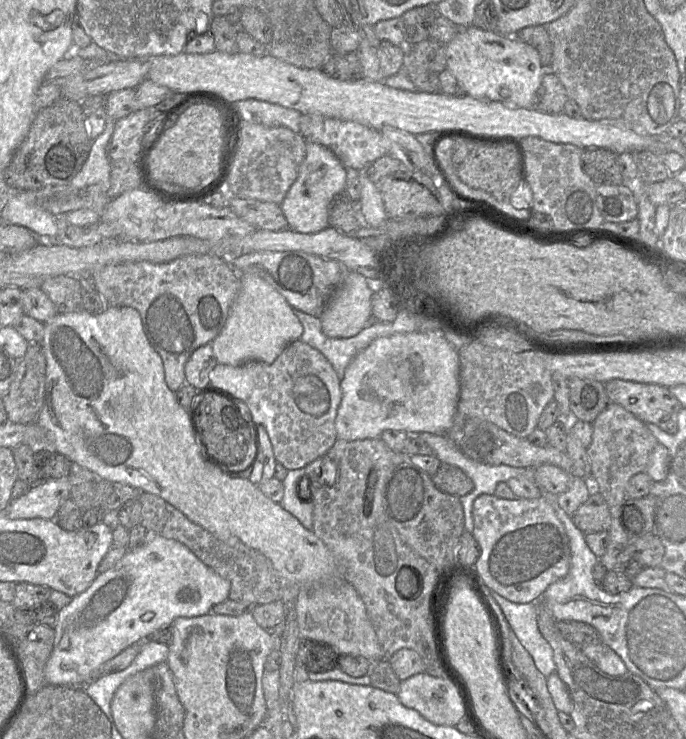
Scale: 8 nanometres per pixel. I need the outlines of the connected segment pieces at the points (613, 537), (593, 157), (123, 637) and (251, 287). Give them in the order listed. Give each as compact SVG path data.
M609 403L592 425L592 442L586 448L591 464L590 483L605 499L612 517L608 530L610 543L599 562L610 571L614 569L619 553L629 545L620 523L620 508L626 499L630 499L626 495L627 484L634 475L646 472L649 456L658 441L644 422L616 403Z
M607 149L583 150L582 168L596 185L623 184L619 154Z
M148 532L148 539L142 546L129 549L113 567L98 574L85 591L72 598L68 605L59 610L59 618L54 628L53 650L45 666L47 685L84 687L85 691L85 685L97 680L95 679L95 673L106 662L119 655L127 647L140 643L142 640L147 640L154 631L162 626L171 624L176 618L197 617L209 614L213 606L228 599L230 587L231 584L227 579L222 578L214 570L206 566L185 545L176 540L167 539L158 534L150 534Z
M239 274L240 290L234 300L226 323L211 342L219 364L242 366L251 361L270 364L292 342L299 340L303 325L283 295L255 274Z

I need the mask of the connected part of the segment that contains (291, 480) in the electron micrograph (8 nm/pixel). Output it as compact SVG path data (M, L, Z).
M306 469L289 470L283 481L284 496L281 506L292 514L305 529L312 531L313 527L313 502L309 498L309 489L299 489L299 484L306 477Z

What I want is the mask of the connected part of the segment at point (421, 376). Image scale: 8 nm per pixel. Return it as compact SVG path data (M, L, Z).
M440 332L380 337L352 359L340 386L342 399L335 419L337 439L354 441L380 438L386 430L404 431L410 435L423 432L447 434L456 422L460 394L458 351Z

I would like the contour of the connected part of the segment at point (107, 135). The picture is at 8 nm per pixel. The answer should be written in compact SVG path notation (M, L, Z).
M107 116L104 131L93 141L87 160L70 182L71 187L84 189L100 186L104 192L109 190L112 162L108 157L108 145L114 133L115 122L116 120Z

